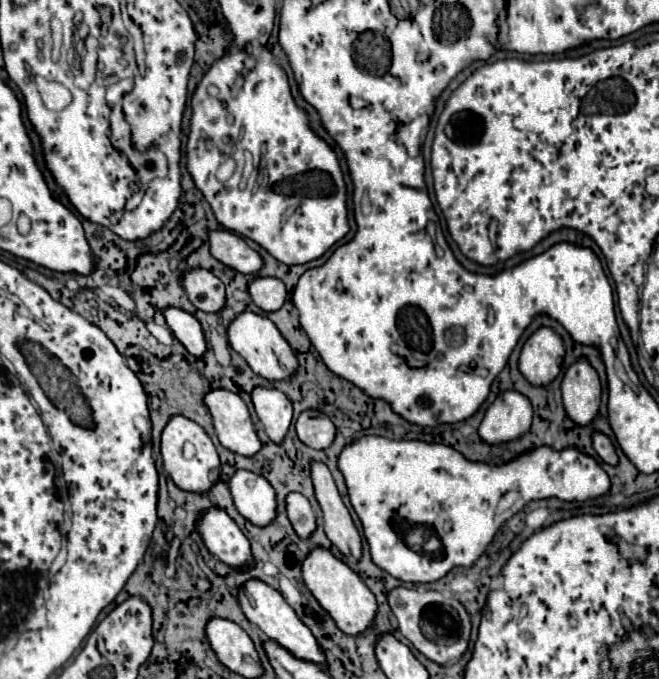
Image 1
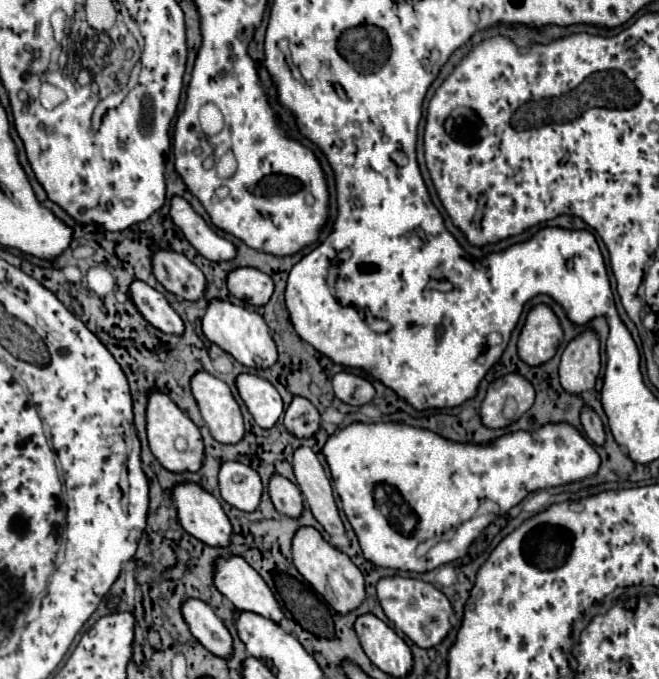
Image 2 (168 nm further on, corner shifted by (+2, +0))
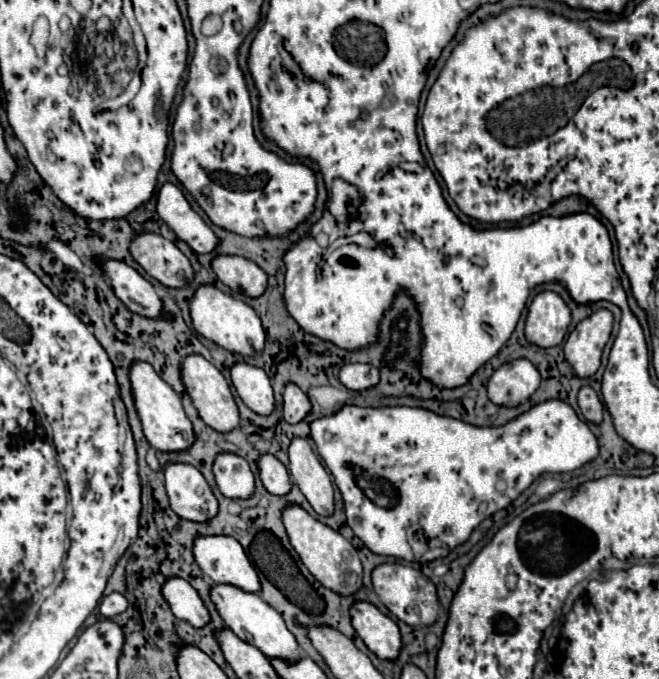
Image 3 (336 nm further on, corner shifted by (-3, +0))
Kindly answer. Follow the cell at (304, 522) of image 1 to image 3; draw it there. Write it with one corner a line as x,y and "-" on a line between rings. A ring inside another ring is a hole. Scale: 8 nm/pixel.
262,456
260,462
260,478
262,478
262,484
264,488
274,494
274,496
286,496
292,488
292,482
290,482
290,474
286,470
286,466
274,458
274,456

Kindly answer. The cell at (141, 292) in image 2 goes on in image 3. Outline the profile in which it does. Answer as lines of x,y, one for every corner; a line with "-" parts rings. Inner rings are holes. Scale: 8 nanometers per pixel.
106,260
102,262
102,270
112,284
116,296
128,306
128,310
154,320
164,316
164,306
154,286
134,268
118,260

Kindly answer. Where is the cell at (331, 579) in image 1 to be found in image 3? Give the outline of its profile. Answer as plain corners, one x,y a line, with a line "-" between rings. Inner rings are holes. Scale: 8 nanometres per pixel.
292,506
282,512
282,520
290,538
292,548
298,552
302,564
310,570
310,574
328,590
340,596
352,596
362,588
362,562
354,546
330,526
312,518
304,508

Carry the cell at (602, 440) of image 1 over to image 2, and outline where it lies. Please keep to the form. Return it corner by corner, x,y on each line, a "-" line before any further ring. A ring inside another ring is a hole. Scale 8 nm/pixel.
583,406
581,410
581,424
585,434
589,436
589,440
597,446
601,446
605,442
605,432
603,432
603,422
597,416
597,412
591,406

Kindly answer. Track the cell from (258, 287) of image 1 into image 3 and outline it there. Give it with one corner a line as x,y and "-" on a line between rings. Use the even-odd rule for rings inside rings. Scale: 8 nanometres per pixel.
216,256
212,268
220,282
224,282
230,290
246,294
250,298
258,298
268,288
268,274
242,256

